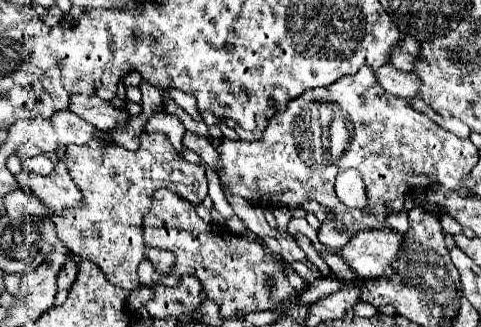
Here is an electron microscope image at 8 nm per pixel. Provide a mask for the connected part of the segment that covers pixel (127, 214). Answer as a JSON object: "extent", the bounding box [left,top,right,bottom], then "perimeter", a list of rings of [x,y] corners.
{"extent":[53,133,207,289],"perimeter":[[[163,133],[141,135],[141,149],[137,151],[111,141],[91,139],[85,145],[67,147],[63,163],[83,193],[85,205],[81,209],[53,213],[57,237],[71,253],[97,263],[105,277],[123,289],[135,289],[139,285],[137,265],[149,255],[147,247],[143,247],[143,218],[151,209],[151,195],[167,187],[193,205],[199,205],[207,197],[204,167],[187,163],[173,153],[173,145]]]}

